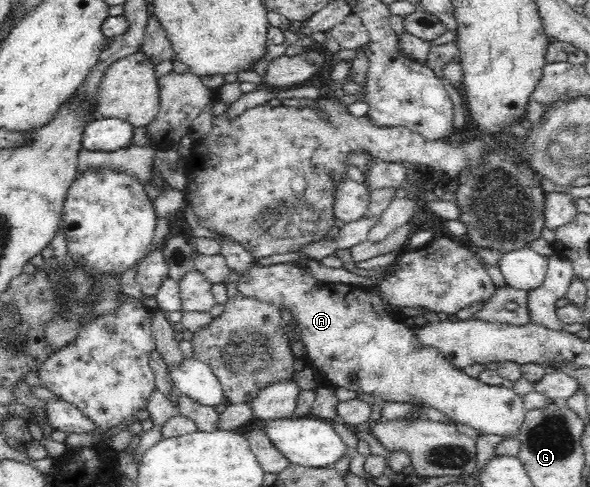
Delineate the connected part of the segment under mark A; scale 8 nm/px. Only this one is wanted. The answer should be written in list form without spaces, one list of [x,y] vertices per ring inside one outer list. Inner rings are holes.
[[[221,235],[220,253],[224,257],[226,266],[241,278],[236,281],[237,290],[247,298],[254,298],[259,302],[276,306],[280,312],[291,312],[291,320],[297,324],[295,328],[290,328],[301,334],[301,342],[307,346],[307,364],[313,366],[314,376],[319,377],[320,382],[333,388],[347,388],[357,392],[357,394],[372,394],[378,401],[402,402],[409,404],[422,404],[440,410],[450,420],[461,422],[472,426],[482,434],[496,434],[512,438],[518,434],[522,420],[525,418],[526,410],[523,406],[522,396],[517,395],[513,389],[501,386],[491,386],[481,382],[478,378],[465,374],[463,369],[453,365],[448,358],[441,355],[437,347],[419,348],[415,342],[415,330],[405,326],[401,322],[401,316],[391,312],[391,306],[395,308],[421,307],[427,310],[455,314],[461,308],[467,308],[475,302],[484,302],[484,306],[473,313],[472,318],[483,322],[499,322],[511,324],[513,326],[523,326],[530,321],[528,311],[528,292],[505,285],[495,289],[493,280],[489,277],[484,263],[475,254],[474,250],[465,247],[463,244],[441,237],[433,239],[426,248],[419,251],[402,250],[401,256],[397,260],[399,270],[386,276],[378,283],[379,290],[375,292],[368,288],[351,288],[350,284],[325,284],[313,278],[309,272],[292,265],[292,261],[305,259],[301,252],[286,254],[275,254],[267,258],[256,260],[233,238]],[[351,375],[357,377],[356,381],[351,381]]]

